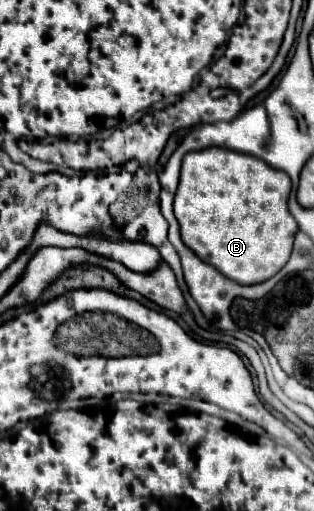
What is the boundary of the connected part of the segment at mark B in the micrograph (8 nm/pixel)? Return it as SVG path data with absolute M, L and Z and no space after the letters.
M205 148L189 152L183 158L181 182L175 192L173 212L181 226L181 240L191 248L203 262L209 262L221 274L239 284L251 286L275 276L289 260L293 248L293 236L297 232L297 222L289 214L287 200L291 192L291 178L267 166L259 158L239 154L225 148Z

